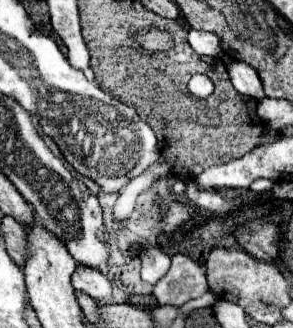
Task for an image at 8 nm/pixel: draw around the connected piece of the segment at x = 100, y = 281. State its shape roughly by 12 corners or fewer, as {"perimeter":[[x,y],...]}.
{"perimeter":[[96,269],[72,275],[76,291],[112,305],[112,285]]}

